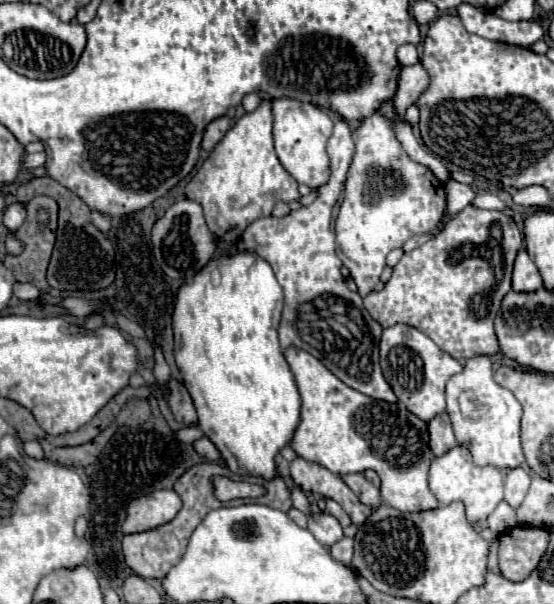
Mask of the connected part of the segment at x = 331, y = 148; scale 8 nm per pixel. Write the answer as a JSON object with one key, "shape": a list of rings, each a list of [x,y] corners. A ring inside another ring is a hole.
{"shape":[[[345,119],[335,123],[333,135],[327,141],[331,179],[317,189],[319,197],[315,199],[315,203],[281,219],[263,217],[253,221],[245,229],[237,249],[255,251],[259,257],[267,259],[275,271],[279,285],[283,287],[285,309],[279,325],[279,341],[283,349],[289,349],[291,345],[303,349],[317,357],[335,377],[339,377],[355,391],[371,395],[373,399],[395,403],[397,397],[393,395],[389,383],[383,379],[379,367],[379,339],[383,329],[363,307],[363,299],[357,293],[351,293],[345,285],[345,279],[341,275],[343,263],[335,253],[335,233],[331,231],[331,213],[355,155],[355,143],[351,135],[353,129]],[[319,297],[321,303],[311,303]]]}

